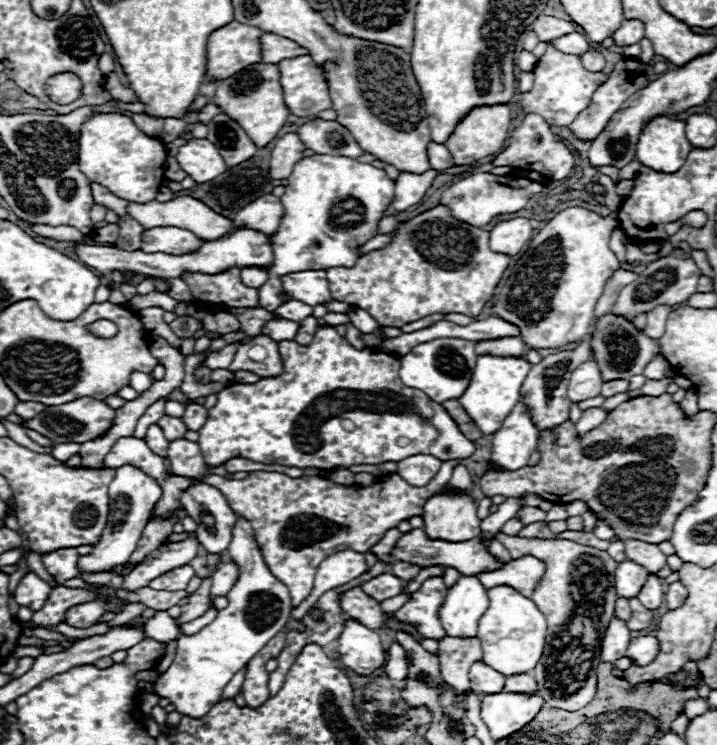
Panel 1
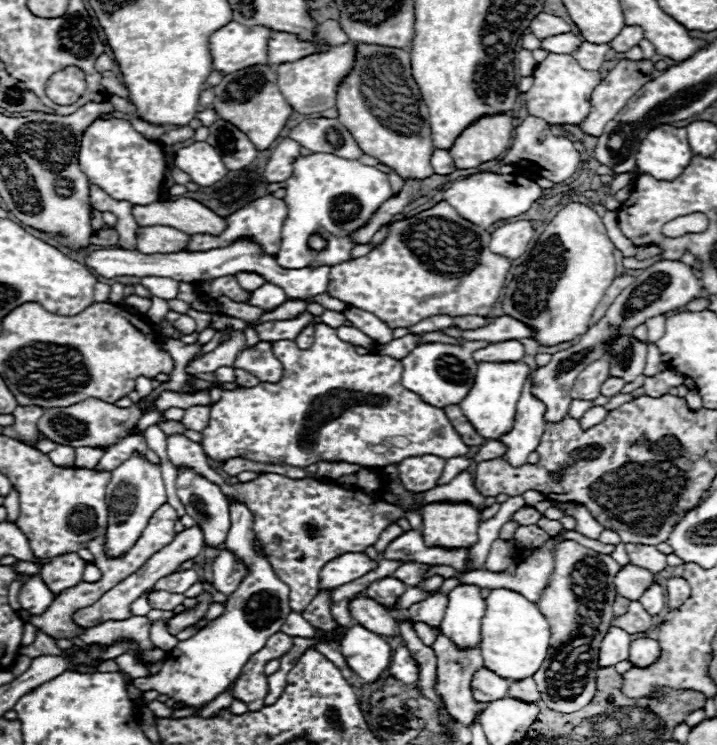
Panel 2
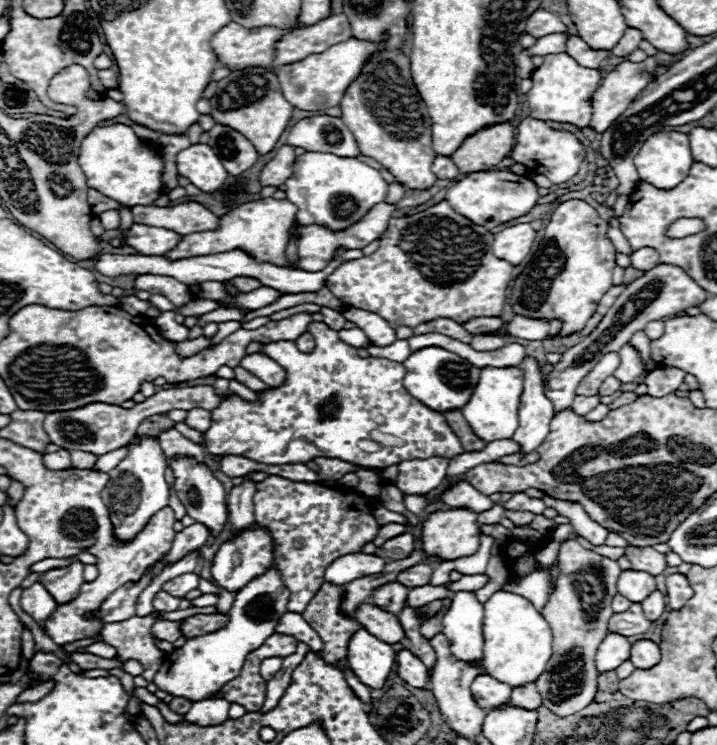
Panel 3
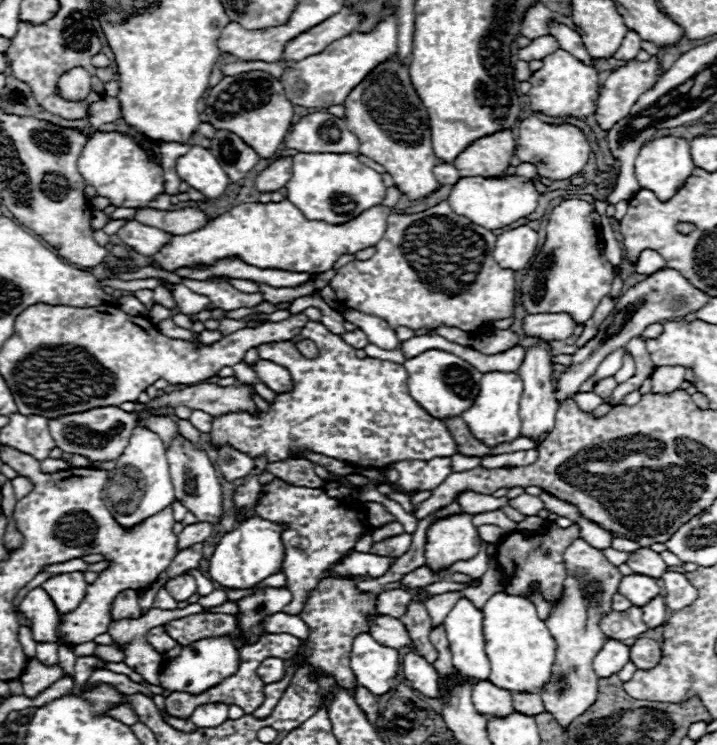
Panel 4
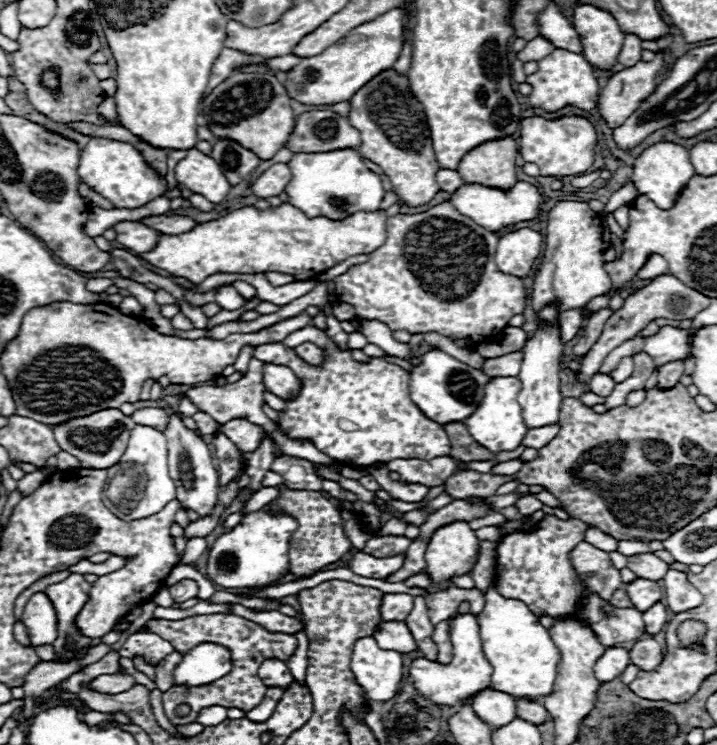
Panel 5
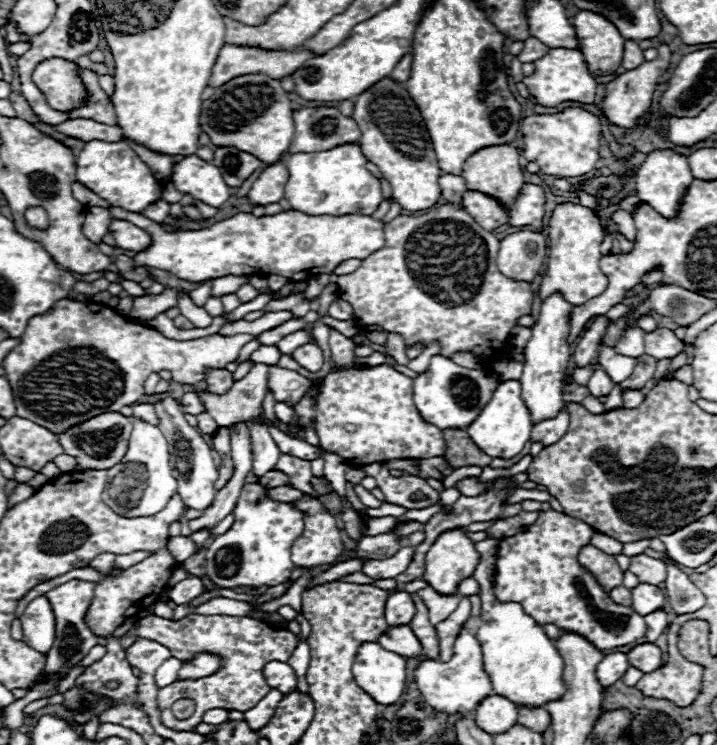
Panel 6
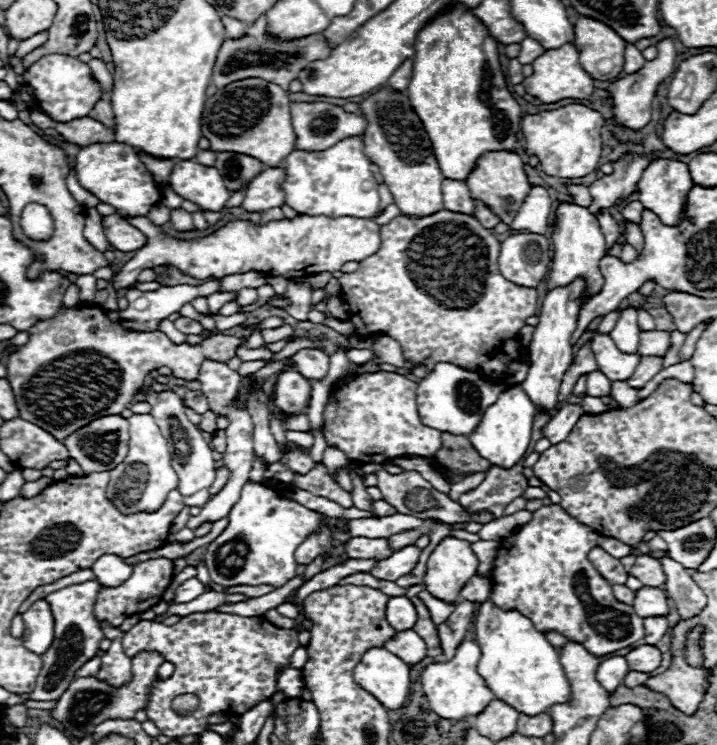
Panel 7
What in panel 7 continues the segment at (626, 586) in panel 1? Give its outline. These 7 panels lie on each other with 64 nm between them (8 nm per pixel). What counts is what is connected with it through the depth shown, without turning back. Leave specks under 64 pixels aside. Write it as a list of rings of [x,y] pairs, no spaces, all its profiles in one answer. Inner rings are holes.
[[[642,586],[634,592],[634,610],[640,618],[666,616],[668,614],[668,596],[660,588]]]

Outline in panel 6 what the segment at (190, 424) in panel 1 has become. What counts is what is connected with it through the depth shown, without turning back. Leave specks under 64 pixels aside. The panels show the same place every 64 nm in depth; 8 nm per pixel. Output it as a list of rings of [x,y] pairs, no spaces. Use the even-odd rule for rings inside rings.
[[[202,412],[196,416],[198,418],[198,430],[202,434],[214,434],[214,430],[218,428],[218,424],[214,422],[214,418],[208,414],[208,412]]]

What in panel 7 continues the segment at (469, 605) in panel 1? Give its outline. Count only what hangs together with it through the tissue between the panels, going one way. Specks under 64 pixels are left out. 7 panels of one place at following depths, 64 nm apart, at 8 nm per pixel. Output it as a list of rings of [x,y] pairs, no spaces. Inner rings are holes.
[[[462,640],[460,646],[456,648],[456,654],[450,662],[435,662],[428,664],[424,669],[424,676],[420,674],[420,682],[422,682],[422,690],[428,698],[430,708],[446,718],[446,720],[464,720],[466,716],[476,716],[480,714],[486,704],[490,700],[494,700],[496,696],[492,694],[492,690],[488,688],[486,680],[478,674],[478,660],[480,660],[480,648],[474,640]],[[426,678],[426,680],[422,680]]]

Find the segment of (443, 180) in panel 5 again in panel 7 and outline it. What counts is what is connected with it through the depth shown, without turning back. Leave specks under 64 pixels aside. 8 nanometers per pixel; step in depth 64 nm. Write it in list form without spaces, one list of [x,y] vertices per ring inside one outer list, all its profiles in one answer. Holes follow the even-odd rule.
[[[444,178],[442,192],[444,192],[444,208],[448,208],[452,212],[464,212],[464,214],[472,216],[472,212],[474,212],[472,196],[468,192],[466,182]]]

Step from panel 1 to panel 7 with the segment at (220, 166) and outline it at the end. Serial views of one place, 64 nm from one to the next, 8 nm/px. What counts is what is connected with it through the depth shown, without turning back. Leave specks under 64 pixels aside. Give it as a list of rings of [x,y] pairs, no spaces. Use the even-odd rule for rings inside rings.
[[[180,160],[168,180],[170,188],[182,198],[198,204],[202,210],[220,212],[230,198],[220,172],[194,160]]]

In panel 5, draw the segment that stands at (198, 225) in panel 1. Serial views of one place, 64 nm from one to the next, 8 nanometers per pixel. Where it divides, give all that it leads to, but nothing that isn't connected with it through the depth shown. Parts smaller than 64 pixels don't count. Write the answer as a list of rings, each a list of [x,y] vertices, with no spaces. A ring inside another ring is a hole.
[[[172,214],[172,216],[146,216],[140,220],[142,224],[146,226],[152,226],[164,234],[182,234],[182,232],[188,232],[196,226],[196,220],[190,218],[190,216],[178,216],[178,214]]]

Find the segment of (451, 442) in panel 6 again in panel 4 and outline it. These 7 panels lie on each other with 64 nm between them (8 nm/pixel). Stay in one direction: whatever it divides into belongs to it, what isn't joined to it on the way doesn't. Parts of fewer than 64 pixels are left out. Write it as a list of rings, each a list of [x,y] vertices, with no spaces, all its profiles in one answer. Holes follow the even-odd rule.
[[[452,416],[446,422],[446,428],[452,432],[456,444],[458,444],[458,454],[464,454],[464,456],[488,456],[490,448],[476,440],[468,428],[468,424],[462,420],[462,416]]]

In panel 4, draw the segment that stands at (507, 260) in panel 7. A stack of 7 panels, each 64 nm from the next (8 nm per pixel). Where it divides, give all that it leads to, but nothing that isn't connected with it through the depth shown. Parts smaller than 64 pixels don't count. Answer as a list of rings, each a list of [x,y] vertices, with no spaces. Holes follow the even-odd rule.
[[[518,226],[518,228],[506,230],[498,234],[494,260],[504,268],[520,270],[526,266],[526,262],[534,254],[536,242],[538,242],[538,232],[532,230],[530,226]]]

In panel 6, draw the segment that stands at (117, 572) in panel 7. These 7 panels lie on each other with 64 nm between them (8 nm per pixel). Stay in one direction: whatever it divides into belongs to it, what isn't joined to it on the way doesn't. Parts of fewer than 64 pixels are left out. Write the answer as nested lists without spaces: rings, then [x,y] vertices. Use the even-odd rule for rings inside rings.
[[[104,552],[104,554],[98,554],[96,558],[92,558],[90,560],[90,566],[92,568],[96,568],[102,576],[108,576],[108,574],[114,574],[116,570],[112,570],[112,564],[114,564],[114,554],[110,554],[110,552]]]

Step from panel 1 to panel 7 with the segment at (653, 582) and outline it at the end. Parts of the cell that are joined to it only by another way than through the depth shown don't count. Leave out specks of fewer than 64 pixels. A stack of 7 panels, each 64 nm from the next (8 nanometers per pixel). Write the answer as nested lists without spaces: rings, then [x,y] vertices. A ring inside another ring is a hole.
[[[652,616],[652,618],[644,620],[644,628],[646,628],[646,636],[644,636],[646,644],[656,646],[656,642],[658,642],[658,640],[666,634],[666,630],[668,630],[668,620],[666,620],[666,616]]]

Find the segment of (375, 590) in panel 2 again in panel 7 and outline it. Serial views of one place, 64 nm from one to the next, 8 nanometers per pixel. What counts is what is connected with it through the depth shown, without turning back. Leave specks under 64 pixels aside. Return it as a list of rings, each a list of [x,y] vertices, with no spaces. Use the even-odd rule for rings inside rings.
[[[392,596],[386,606],[386,620],[394,630],[406,630],[416,624],[416,608],[408,596]]]

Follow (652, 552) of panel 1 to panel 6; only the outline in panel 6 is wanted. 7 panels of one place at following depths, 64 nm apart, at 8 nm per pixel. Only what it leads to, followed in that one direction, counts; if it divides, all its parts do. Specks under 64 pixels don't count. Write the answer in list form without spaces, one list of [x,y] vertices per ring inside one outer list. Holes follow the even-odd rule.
[[[646,554],[632,556],[628,570],[632,574],[636,574],[640,582],[648,582],[648,584],[654,584],[654,586],[658,586],[660,582],[666,580],[666,562],[656,560],[652,556],[646,556]]]

